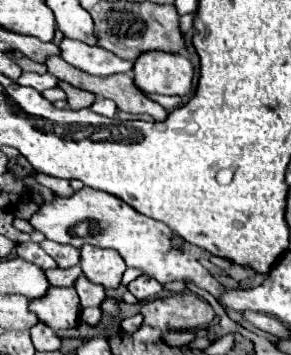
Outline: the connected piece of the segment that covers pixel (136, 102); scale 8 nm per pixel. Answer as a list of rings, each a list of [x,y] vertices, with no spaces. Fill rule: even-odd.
[[[51,56],[51,60],[47,60],[45,64],[49,68],[49,74],[57,76],[59,80],[65,80],[65,82],[73,84],[75,88],[81,88],[81,90],[87,90],[87,92],[93,92],[97,96],[113,100],[117,104],[117,108],[123,110],[123,112],[149,114],[159,122],[163,122],[169,116],[169,110],[165,110],[161,104],[157,104],[155,100],[145,96],[135,86],[129,72],[127,74],[105,76],[105,78],[87,76],[85,72],[79,72],[77,68],[71,68],[71,64],[67,64],[61,56]]]

